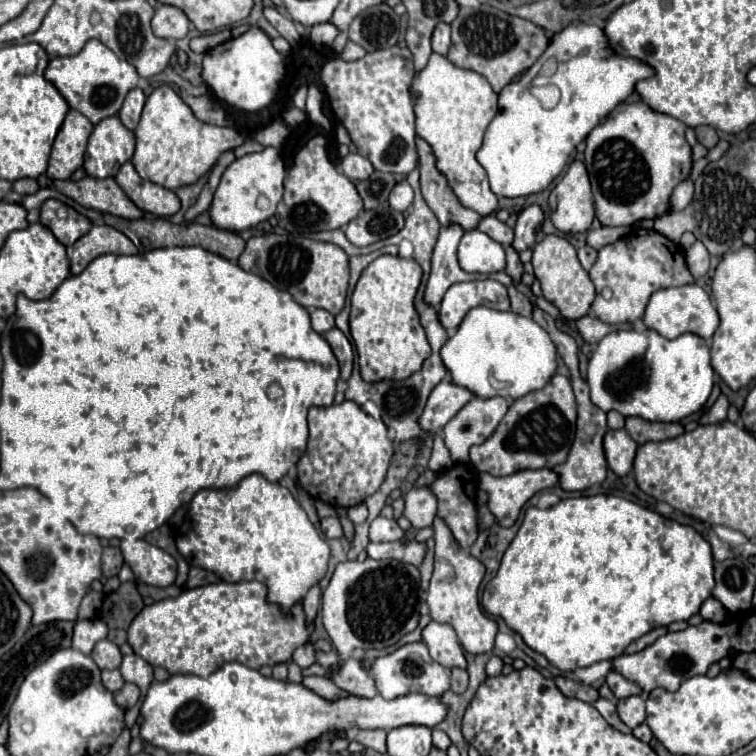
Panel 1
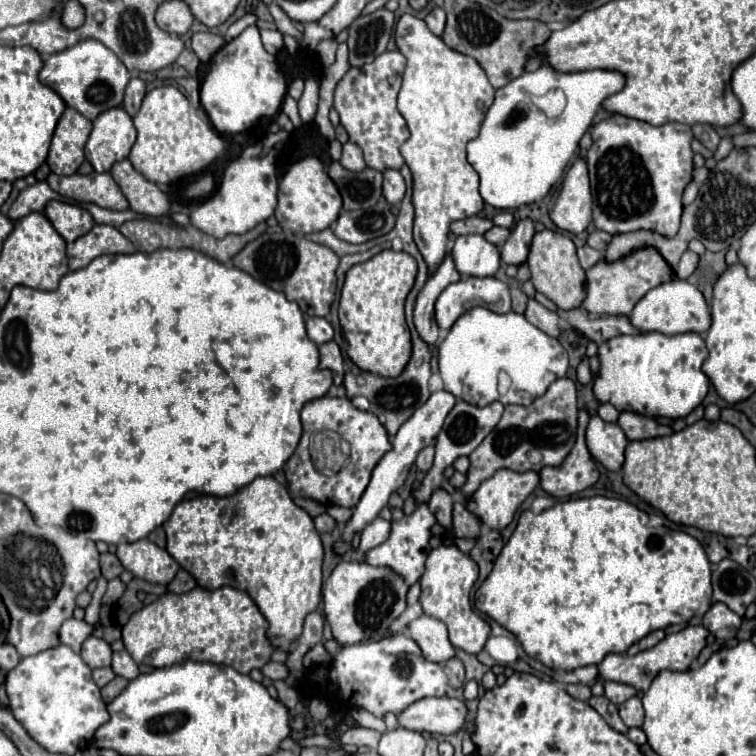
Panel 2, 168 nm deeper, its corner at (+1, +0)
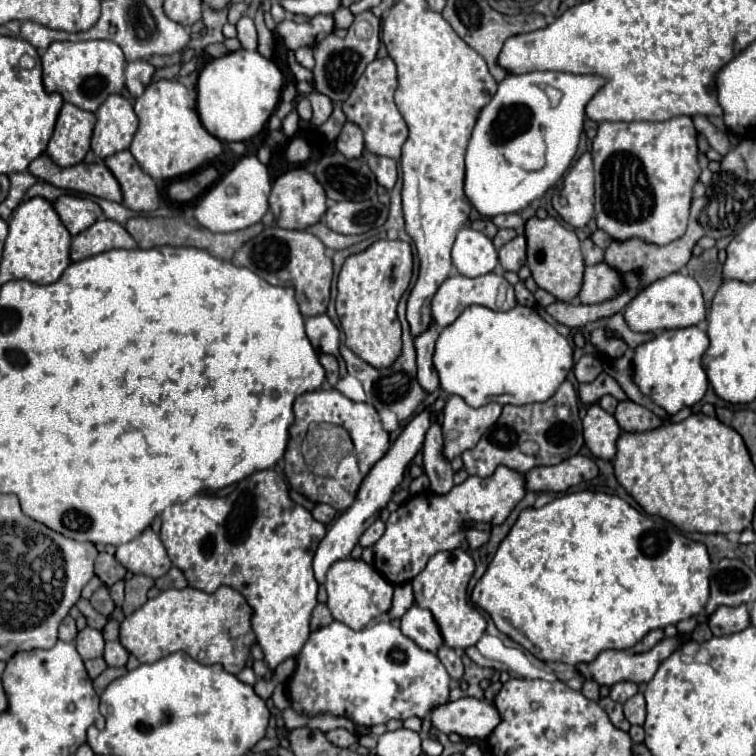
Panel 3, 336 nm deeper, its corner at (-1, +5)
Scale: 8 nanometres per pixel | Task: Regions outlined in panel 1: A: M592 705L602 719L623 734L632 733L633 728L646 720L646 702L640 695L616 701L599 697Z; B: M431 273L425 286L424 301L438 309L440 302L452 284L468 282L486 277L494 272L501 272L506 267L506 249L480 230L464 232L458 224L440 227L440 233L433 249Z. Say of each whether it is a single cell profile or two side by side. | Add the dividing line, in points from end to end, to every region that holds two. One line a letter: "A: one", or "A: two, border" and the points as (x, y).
A: two, border (616, 701), (615, 706), (618, 717), (632, 728)
B: two, border (464, 232), (457, 244), (457, 261), (467, 272), (477, 272), (486, 276)

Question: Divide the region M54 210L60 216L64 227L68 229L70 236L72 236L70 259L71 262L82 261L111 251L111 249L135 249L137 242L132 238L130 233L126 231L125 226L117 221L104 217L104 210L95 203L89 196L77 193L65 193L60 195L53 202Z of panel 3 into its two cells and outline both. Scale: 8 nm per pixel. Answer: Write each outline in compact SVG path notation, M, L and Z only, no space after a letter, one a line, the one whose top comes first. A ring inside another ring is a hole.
M65 193L54 200L53 204L72 238L96 223L98 218L104 217L104 210L89 196Z
M98 218L96 223L74 236L71 241L71 262L82 261L111 251L111 249L135 249L137 242L125 226L108 218Z

